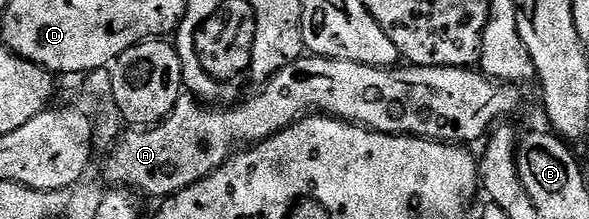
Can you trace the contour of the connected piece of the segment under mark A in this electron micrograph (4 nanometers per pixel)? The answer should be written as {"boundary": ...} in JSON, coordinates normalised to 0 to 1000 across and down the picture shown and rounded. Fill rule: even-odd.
{"boundary":[[[514,251],[504,260],[494,297],[484,297],[430,434],[419,438],[409,470],[389,484],[382,507],[372,507],[328,434],[309,434],[295,502],[273,557],[253,580],[216,584],[185,667],[188,680],[187,721],[180,735],[180,808],[188,826],[188,849],[219,854],[243,890],[256,881],[267,909],[280,909],[372,772],[406,671],[441,648],[477,589],[487,589],[492,566],[508,553],[528,507],[540,525],[576,534],[581,553],[598,553],[604,571],[620,571],[640,607],[725,626],[730,644],[759,653],[800,653],[798,644],[812,639],[817,648],[857,539],[852,534],[857,516],[873,516],[886,479],[886,425],[879,411],[885,402],[878,384],[837,365],[798,306],[769,315],[691,292],[689,315],[679,311],[649,311]]]}

